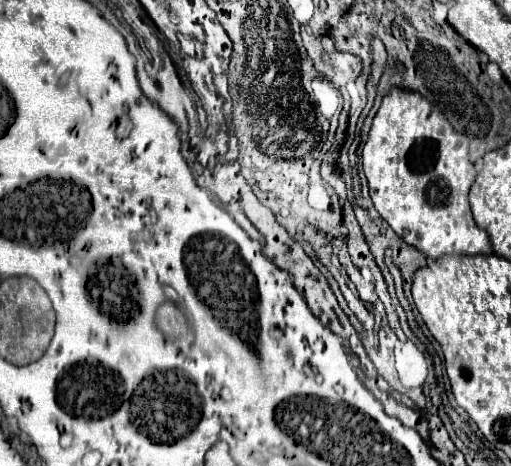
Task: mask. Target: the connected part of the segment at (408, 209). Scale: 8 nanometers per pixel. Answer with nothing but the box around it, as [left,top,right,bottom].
[362,88,492,260]

